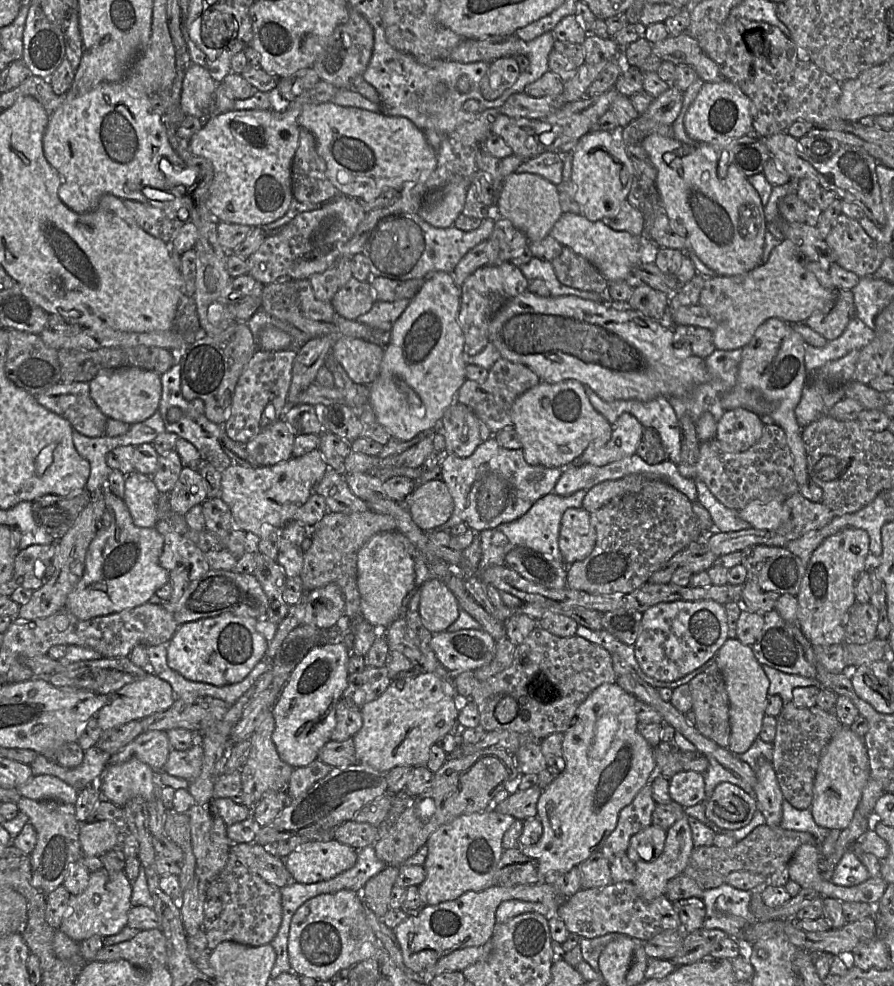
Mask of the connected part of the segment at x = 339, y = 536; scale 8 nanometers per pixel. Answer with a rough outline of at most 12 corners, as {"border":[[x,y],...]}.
{"border":[[371,509],[327,513],[309,530],[305,591],[335,583],[343,619],[362,618],[358,553],[397,531]]}

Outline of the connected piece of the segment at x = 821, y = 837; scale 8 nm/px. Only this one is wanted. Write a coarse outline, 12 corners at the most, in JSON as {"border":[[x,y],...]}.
{"border":[[782,802],[784,829],[812,834],[818,848],[830,834],[811,809]]}

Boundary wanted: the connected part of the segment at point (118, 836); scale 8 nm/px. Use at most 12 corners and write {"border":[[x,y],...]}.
{"border":[[108,820],[82,823],[82,853],[100,857],[124,834]]}

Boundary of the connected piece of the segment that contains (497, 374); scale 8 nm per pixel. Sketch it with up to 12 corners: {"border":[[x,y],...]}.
{"border":[[501,357],[456,401],[495,434],[513,426],[515,400],[541,382]]}

